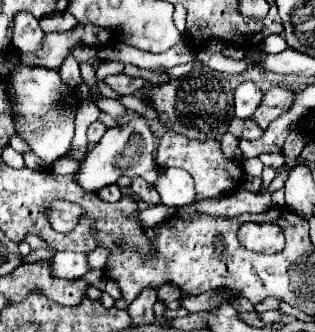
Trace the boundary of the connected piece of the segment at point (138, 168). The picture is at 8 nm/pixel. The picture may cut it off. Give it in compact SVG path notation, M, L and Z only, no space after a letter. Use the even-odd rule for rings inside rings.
M135 115L135 119L131 119L129 123L115 125L105 131L101 141L85 155L85 161L81 163L81 169L77 173L77 183L89 191L99 191L105 185L117 183L117 179L121 175L127 175L127 177L139 175L147 183L153 185L159 175L159 167L153 161L153 149L155 149L153 133L151 133L145 117Z

